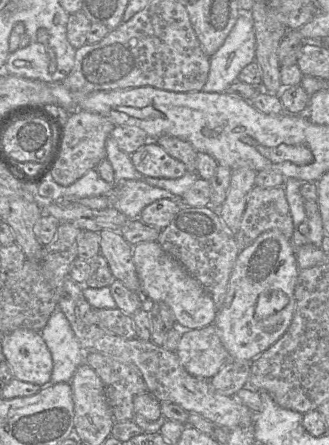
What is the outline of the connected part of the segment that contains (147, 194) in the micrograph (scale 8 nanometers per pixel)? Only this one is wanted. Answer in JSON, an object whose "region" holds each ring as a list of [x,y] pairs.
{"region":[[[142,180],[117,181],[107,196],[110,206],[122,212],[130,219],[139,217],[142,210],[159,199],[180,200],[171,192],[151,186]]]}

